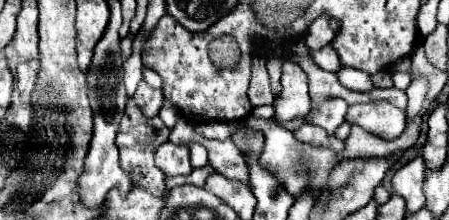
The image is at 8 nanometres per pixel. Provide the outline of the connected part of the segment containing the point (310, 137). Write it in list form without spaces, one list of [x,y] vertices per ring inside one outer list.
[[[307,122],[295,131],[294,135],[300,141],[311,143],[311,145],[324,145],[325,147],[334,149],[338,153],[345,148],[344,141],[339,140],[335,136],[329,136],[323,128]]]

